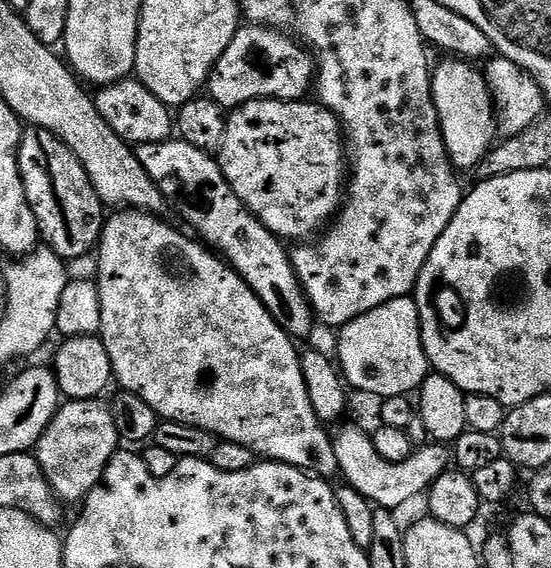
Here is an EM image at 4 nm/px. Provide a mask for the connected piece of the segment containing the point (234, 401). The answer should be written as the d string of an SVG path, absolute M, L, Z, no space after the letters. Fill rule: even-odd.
M116 211L116 213L107 218L104 222L104 231L110 231L110 233L101 233L100 243L98 246L98 254L100 253L100 258L96 261L96 277L94 276L94 284L98 295L100 296L100 302L102 303L102 323L100 324L99 338L104 342L106 351L110 355L110 363L112 364L112 375L115 384L119 386L121 390L125 393L133 393L138 395L142 399L146 399L146 403L150 403L150 407L154 407L157 418L163 419L165 421L177 421L183 425L192 425L196 429L202 429L206 433L214 433L217 438L223 439L225 441L233 441L238 443L242 447L251 449L253 454L259 455L261 458L270 461L282 461L285 465L296 465L299 469L307 469L309 471L315 471L320 475L328 475L328 472L333 472L336 469L336 456L332 450L332 443L329 434L324 434L325 426L321 424L318 420L314 407L310 403L310 395L308 394L308 388L304 382L304 368L300 365L301 354L296 353L293 338L289 337L287 333L284 332L284 328L276 322L276 318L273 317L272 313L262 302L256 298L256 292L250 288L246 282L244 282L236 273L235 269L229 267L227 264L221 263L214 257L216 256L213 252L204 251L205 246L203 244L194 245L190 238L183 237L176 229L171 229L168 225L163 225L160 221L155 221L155 216L149 215L147 212L140 211Z

